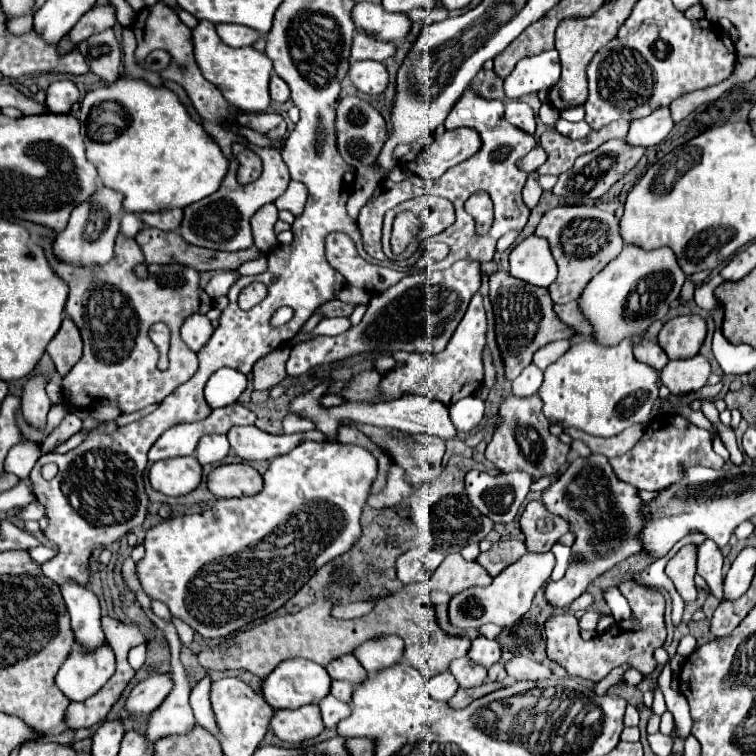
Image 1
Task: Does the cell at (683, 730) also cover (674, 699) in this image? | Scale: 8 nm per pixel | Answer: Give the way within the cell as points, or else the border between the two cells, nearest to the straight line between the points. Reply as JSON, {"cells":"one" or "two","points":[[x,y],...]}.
{"cells":"one","points":[[680,706]]}

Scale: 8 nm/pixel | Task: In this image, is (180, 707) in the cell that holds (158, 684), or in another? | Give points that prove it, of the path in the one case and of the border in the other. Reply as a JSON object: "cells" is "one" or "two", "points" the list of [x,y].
{"cells":"two","points":[[146,718],[147,715],[150,715],[160,706],[172,689],[173,682],[169,679],[169,674],[167,673]]}

